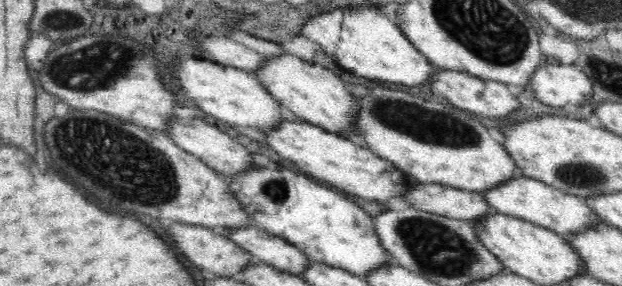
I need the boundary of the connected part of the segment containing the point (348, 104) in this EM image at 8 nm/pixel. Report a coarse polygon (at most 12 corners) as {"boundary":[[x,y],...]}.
{"boundary":[[282,50],[253,74],[304,120],[355,140],[360,101],[318,61]]}

